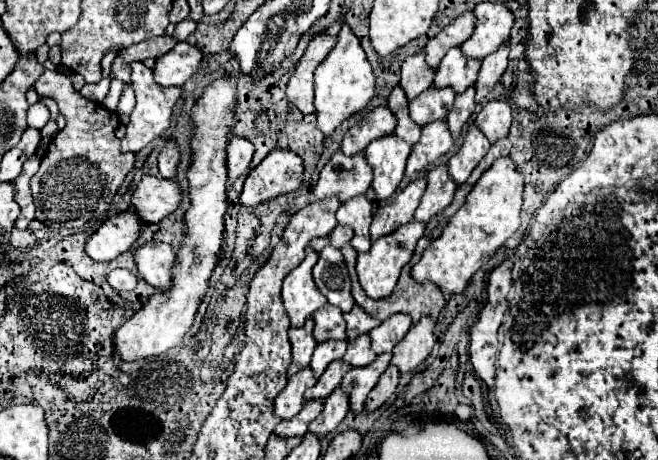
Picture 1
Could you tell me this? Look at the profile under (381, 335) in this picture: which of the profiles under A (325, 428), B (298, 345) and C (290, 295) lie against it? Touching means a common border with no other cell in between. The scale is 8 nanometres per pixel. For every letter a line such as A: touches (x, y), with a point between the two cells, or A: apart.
A: apart
B: apart
C: apart

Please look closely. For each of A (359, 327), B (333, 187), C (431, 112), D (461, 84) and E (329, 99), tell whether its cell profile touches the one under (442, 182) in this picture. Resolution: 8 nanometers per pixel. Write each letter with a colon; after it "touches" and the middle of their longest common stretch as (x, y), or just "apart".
A: apart
B: apart
C: apart
D: apart
E: apart

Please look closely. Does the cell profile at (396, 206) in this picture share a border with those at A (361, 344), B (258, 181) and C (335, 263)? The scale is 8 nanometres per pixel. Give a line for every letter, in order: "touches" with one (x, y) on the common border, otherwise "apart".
A: apart
B: apart
C: apart

